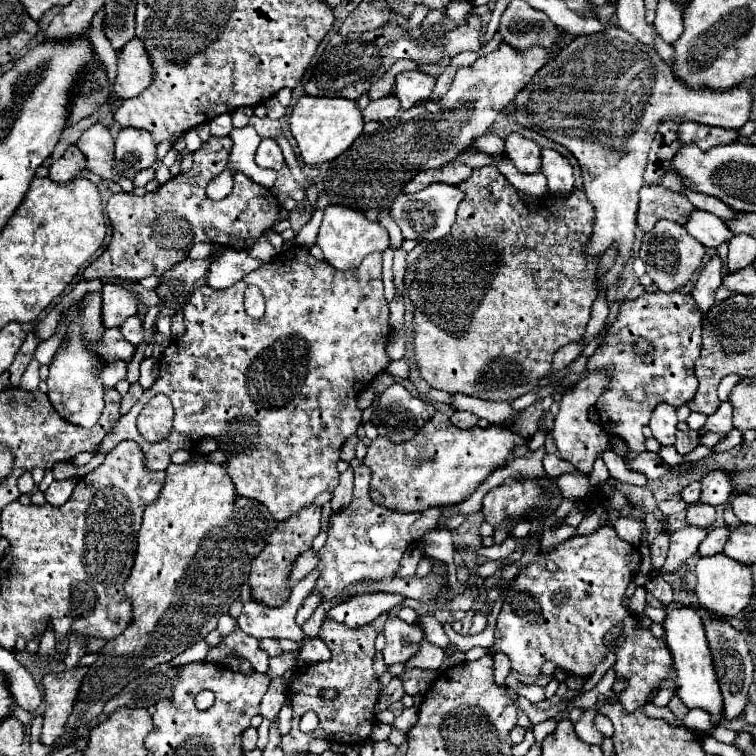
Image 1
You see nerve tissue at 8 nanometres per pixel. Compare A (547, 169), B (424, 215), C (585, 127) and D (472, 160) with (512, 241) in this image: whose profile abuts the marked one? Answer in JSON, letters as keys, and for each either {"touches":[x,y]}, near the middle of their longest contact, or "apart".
{"A":{"touches":[560,193]},"B":{"touches":[442,237]},"C":{"touches":[591,229]},"D":{"touches":[484,165]}}

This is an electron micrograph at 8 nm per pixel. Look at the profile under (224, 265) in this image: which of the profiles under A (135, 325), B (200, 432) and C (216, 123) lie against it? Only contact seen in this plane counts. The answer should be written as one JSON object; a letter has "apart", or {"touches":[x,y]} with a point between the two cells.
{"A":"apart","B":{"touches":[235,282]},"C":"apart"}

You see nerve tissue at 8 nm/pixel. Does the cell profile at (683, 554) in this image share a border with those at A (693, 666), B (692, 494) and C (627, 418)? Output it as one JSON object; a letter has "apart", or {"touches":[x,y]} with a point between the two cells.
{"A":"apart","B":"apart","C":"apart"}

